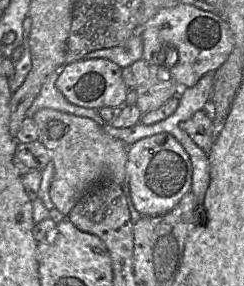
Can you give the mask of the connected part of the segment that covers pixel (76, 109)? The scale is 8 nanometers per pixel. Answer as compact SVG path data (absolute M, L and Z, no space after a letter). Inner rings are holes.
M59 72L50 74L43 83L39 94L26 111L26 117L33 117L40 109L51 108L79 117L92 119L101 127L107 123L99 116L98 110L80 107L70 103L55 87Z

